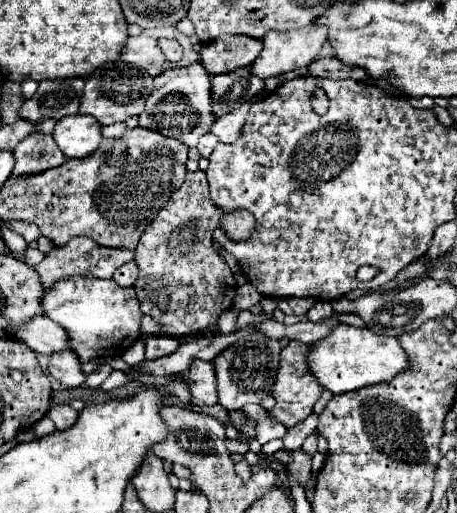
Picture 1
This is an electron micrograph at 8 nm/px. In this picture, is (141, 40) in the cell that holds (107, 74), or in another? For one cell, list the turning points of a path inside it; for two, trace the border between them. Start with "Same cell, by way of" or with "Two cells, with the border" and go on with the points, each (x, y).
Two cells, with the border (119, 60), (122, 60), (124, 63), (129, 63), (130, 65), (136, 67), (144, 68), (150, 75), (153, 75), (155, 78)

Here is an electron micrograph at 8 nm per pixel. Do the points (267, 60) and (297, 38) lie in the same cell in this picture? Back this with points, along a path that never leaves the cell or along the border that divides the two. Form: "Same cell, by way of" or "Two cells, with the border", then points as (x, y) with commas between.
Same cell, by way of (274, 62)

